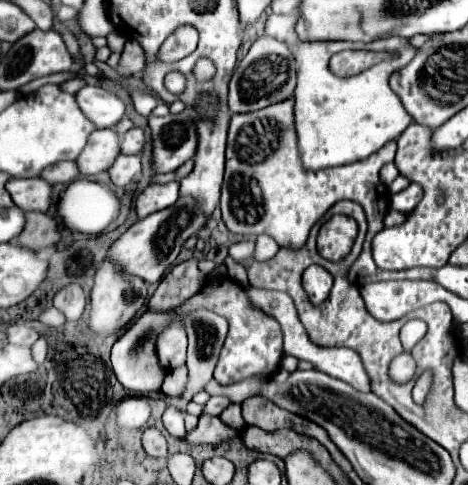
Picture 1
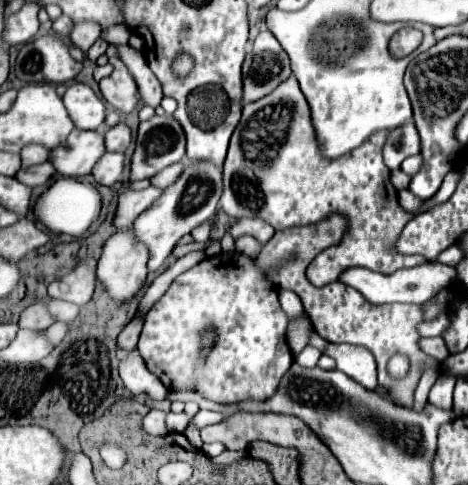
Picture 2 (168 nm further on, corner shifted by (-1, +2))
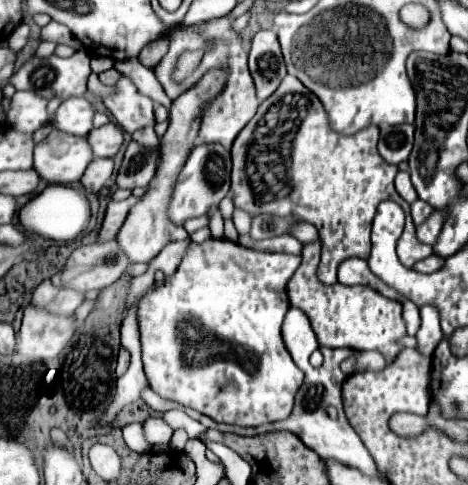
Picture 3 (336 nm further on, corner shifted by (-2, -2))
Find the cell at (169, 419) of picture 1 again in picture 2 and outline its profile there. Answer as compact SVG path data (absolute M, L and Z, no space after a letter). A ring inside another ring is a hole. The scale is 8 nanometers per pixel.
M158 409L148 411L148 413L144 415L144 419L142 419L142 429L144 429L144 433L148 433L148 435L166 435L164 417L166 417L164 411L158 411Z

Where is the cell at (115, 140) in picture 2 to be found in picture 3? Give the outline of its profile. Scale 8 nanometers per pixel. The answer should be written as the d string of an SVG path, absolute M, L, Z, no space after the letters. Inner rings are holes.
M107 123L99 129L93 129L89 135L91 149L95 157L115 157L123 145L123 131L115 123Z

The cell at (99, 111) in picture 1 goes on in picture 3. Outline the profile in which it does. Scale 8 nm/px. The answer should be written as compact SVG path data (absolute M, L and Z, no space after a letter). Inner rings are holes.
M71 97L63 101L55 113L55 127L69 135L87 135L93 129L95 109L85 97Z

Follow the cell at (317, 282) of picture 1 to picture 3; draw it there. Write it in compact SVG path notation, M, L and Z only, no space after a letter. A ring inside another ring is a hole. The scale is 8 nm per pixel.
M287 75L283 83L277 87L277 91L259 105L255 117L247 123L247 127L243 127L243 131L237 135L233 143L233 149L231 149L233 205L251 215L267 213L267 215L279 215L279 217L295 217L299 221L307 221L315 225L322 244L317 276L321 283L329 285L329 283L336 283L338 266L343 259L351 259L351 257L369 259L369 251L371 251L369 235L371 235L375 209L379 207L381 201L387 201L387 199L395 201L403 205L403 211L407 215L405 231L401 239L397 241L397 257L403 263L403 267L411 269L417 261L429 257L433 249L415 239L415 225L411 221L409 203L399 197L393 185L393 179L399 169L383 161L383 157L377 153L377 141L379 141L377 127L367 127L359 131L359 135L353 135L351 139L343 139L343 135L335 135L329 129L327 113L323 111L323 105L319 103L319 99L311 95L311 91L307 91L307 87L303 87L303 83L297 77Z

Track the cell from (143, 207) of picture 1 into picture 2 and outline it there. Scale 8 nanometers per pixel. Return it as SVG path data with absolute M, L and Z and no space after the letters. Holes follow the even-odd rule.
M148 187L142 191L124 191L120 195L118 207L116 207L116 217L114 217L116 229L132 227L134 219L144 209L148 209L158 199L158 195L162 195L162 189L156 189L156 187Z

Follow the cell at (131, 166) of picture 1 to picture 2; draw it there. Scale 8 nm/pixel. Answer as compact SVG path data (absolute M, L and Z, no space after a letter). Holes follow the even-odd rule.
M106 153L102 155L102 159L94 165L94 179L100 185L114 185L116 181L120 181L122 175L122 167L124 167L124 155L122 153Z

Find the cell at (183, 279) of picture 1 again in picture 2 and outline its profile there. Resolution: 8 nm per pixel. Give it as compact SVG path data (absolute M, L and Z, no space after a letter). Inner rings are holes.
M144 319L140 323L128 323L122 333L118 335L118 347L124 349L124 351L130 351L134 349L134 345L138 343L138 337L140 337L140 331L142 331L142 325L144 325Z

